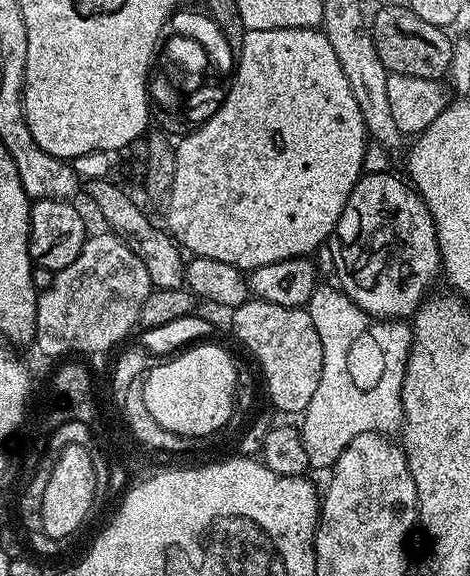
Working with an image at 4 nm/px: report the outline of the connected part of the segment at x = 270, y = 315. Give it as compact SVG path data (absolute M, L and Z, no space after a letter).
M251 297L233 308L231 315L234 315L230 323L234 326L235 337L254 354L254 359L258 362L257 370L260 372L261 382L262 379L266 382L266 395L270 398L271 405L279 412L305 411L308 401L312 401L312 393L316 393L316 385L320 385L322 372L320 333L316 333L310 314L301 307L285 308L284 305L274 305L266 300Z

